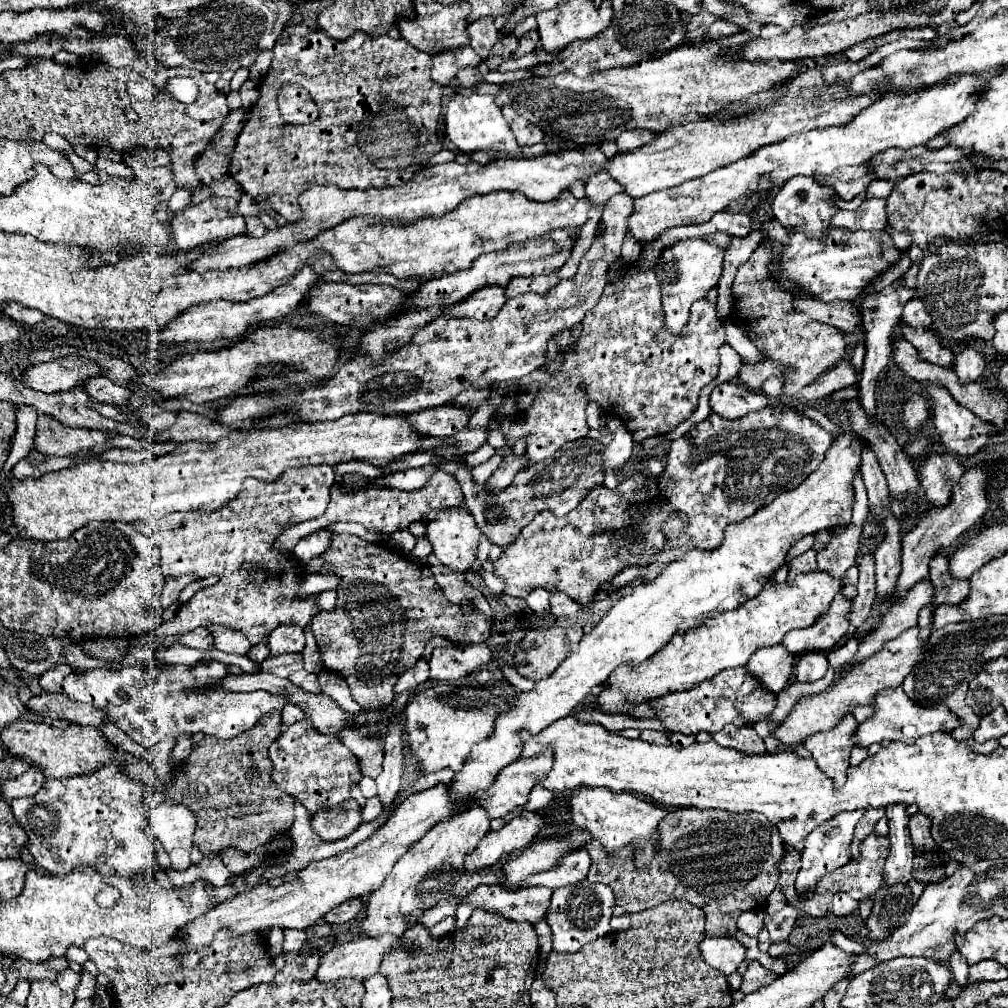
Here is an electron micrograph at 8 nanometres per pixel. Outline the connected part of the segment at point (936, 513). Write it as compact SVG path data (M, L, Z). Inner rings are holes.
M974 467L968 473L962 475L962 479L952 487L950 503L944 507L932 507L926 517L922 517L904 537L902 537L902 573L898 577L898 593L886 601L886 607L894 605L898 599L902 599L910 587L922 579L928 577L930 559L938 555L942 549L950 547L966 529L970 529L974 523L982 519L982 515L988 509L988 497L986 497L986 485L988 485L988 471L984 467Z

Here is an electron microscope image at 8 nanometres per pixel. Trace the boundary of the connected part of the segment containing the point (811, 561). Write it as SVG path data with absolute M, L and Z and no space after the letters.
M808 549L808 551L806 551L806 553L802 553L800 557L792 559L792 561L788 563L788 567L790 567L788 583L790 583L790 581L794 581L794 577L796 577L796 575L800 575L800 573L816 571L816 569L818 569L818 565L816 565L816 551L814 551L814 549Z

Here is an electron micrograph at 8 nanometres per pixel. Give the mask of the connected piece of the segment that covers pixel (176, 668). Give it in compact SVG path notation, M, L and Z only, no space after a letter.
M202 659L192 667L186 665L170 665L162 671L156 665L134 665L124 667L120 671L108 669L92 669L84 671L82 675L70 673L64 683L62 691L72 701L84 701L90 705L98 705L108 721L122 729L126 735L132 737L138 745L154 747L164 739L164 735L180 737L180 735L216 735L220 739L232 739L246 729L250 729L260 715L282 709L286 699L280 695L268 695L266 691L254 693L228 693L228 691L208 691L206 683L218 683L228 669L220 661Z

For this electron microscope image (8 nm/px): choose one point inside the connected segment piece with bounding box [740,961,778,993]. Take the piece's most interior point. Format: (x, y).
(756, 976)

